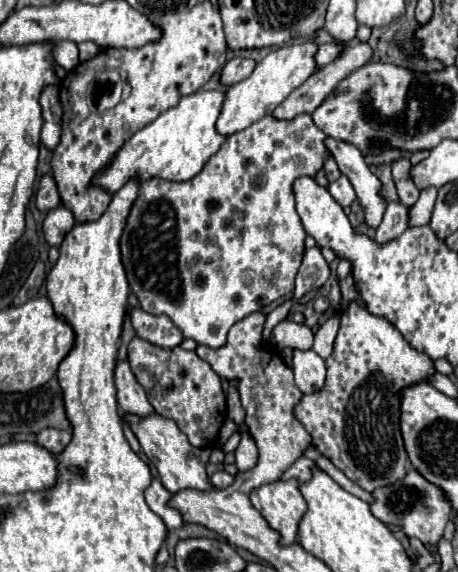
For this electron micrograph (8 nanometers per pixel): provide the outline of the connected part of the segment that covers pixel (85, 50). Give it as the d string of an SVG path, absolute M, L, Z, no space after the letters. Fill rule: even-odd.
M80 42L78 44L78 58L80 58L80 62L86 62L86 60L92 60L94 56L98 56L98 52L100 52L100 46L96 46L94 42Z

